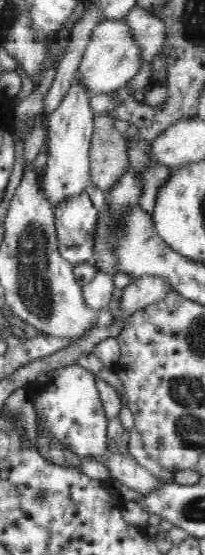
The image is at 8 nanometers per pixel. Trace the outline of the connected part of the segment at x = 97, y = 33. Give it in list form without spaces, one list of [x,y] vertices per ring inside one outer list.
[[[123,19],[101,21],[95,28],[86,45],[84,57],[76,71],[76,80],[86,86],[92,94],[113,93],[117,89],[128,86],[142,67],[142,52],[138,42],[132,38],[132,30]]]

